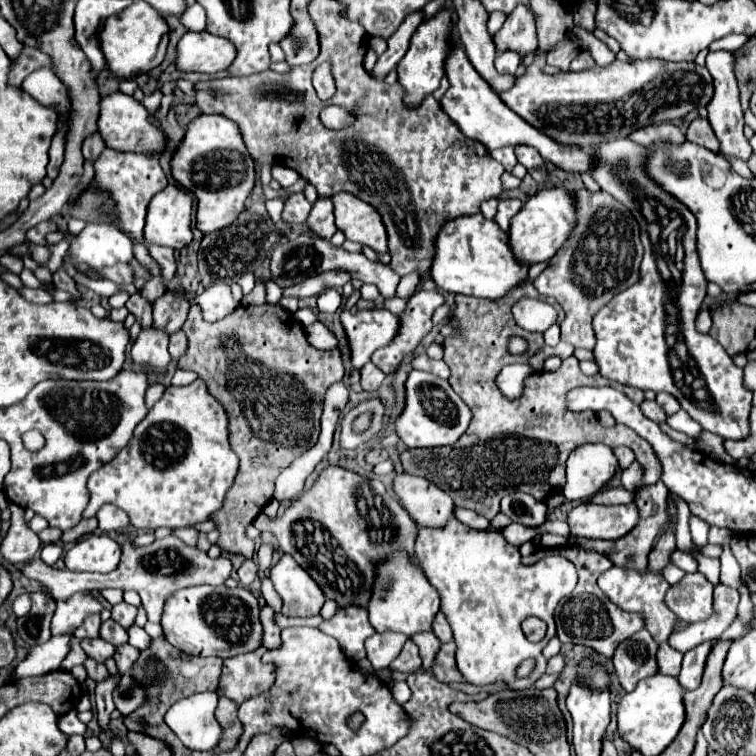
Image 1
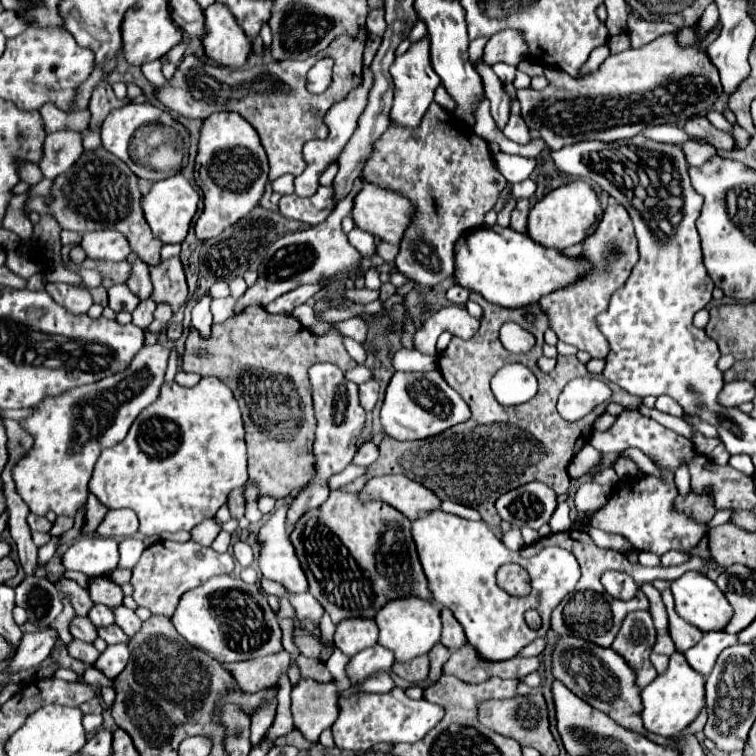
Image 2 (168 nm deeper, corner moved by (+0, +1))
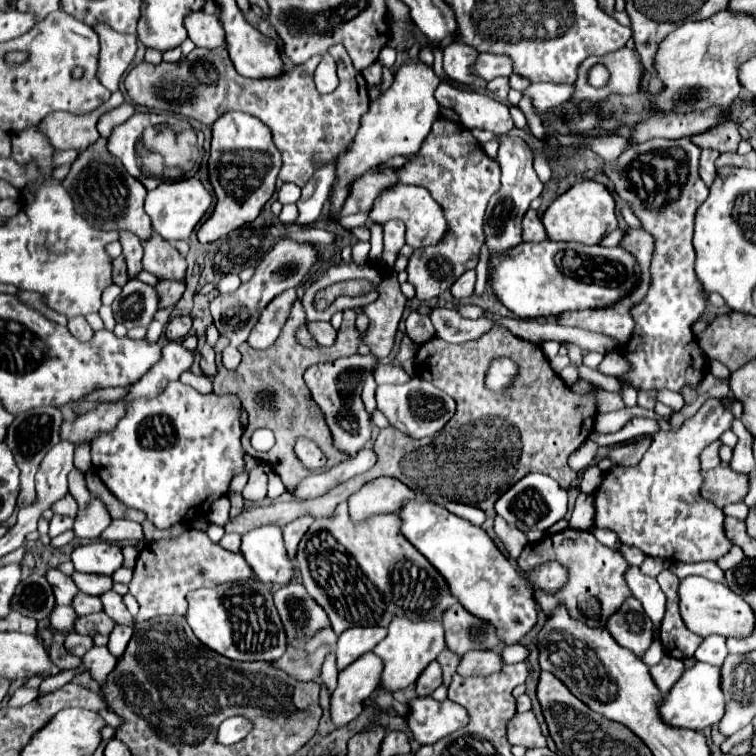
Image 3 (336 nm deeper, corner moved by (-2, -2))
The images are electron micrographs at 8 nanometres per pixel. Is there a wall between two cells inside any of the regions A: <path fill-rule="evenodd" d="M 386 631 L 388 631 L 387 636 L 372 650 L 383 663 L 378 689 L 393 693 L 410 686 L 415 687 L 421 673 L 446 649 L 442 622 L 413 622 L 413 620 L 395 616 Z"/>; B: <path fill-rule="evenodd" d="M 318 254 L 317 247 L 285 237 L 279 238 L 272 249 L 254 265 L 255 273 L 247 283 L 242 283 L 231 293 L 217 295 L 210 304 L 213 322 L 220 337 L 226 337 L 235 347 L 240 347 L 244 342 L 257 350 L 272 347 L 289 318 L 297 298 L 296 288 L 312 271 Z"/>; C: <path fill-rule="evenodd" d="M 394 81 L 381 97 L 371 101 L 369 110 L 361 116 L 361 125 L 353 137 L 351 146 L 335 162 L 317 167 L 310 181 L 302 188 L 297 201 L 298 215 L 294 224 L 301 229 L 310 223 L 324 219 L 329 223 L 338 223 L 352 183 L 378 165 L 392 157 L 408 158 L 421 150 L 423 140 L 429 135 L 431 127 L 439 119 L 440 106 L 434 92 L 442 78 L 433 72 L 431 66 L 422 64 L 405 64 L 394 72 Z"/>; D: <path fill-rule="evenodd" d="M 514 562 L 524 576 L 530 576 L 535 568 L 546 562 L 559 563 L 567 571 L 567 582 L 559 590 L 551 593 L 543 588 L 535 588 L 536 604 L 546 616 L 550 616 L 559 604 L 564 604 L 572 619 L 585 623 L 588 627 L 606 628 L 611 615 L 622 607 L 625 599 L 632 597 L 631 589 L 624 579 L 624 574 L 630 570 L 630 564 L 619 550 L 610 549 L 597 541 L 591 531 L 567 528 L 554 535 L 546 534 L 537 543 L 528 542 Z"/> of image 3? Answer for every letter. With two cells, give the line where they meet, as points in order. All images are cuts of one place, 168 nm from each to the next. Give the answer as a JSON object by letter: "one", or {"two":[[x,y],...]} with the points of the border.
{"A":"one","B":{"two":[[295,288],[291,287],[277,294],[259,312],[257,320],[249,331],[246,342]]},"C":{"two":[[335,161],[334,181],[330,194],[327,197],[324,216]]},"D":"one"}

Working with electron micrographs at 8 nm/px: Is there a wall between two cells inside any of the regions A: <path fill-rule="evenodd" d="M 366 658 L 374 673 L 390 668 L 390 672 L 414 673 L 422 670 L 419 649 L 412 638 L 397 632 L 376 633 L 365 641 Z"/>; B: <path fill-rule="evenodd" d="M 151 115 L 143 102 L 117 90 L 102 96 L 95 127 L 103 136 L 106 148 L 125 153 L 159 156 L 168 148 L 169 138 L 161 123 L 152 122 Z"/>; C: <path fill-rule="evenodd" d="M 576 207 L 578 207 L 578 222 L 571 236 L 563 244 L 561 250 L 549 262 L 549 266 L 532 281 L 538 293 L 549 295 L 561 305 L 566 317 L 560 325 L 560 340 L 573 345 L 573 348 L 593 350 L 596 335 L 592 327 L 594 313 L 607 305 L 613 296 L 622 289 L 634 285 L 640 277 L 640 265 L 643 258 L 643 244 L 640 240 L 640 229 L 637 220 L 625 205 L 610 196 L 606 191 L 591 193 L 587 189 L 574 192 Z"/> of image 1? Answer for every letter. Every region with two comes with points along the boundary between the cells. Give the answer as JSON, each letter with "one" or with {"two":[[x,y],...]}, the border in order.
{"A":{"two":[[408,638],[402,645],[398,655],[388,665],[389,667]]},"B":"one","C":"one"}

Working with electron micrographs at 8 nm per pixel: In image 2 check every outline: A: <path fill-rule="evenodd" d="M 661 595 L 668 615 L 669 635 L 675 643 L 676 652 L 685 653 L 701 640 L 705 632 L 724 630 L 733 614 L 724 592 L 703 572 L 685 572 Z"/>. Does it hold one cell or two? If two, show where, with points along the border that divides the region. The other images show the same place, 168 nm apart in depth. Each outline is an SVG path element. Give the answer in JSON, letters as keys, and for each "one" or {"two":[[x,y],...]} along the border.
{"A":{"two":[[670,588],[673,609],[681,617],[704,632]]}}

